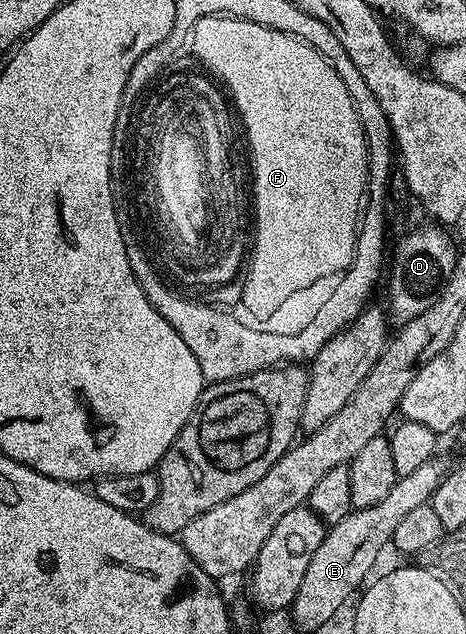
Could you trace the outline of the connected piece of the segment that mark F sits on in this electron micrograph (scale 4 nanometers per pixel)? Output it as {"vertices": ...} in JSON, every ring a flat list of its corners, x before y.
{"vertices":[[204,16,199,18,199,22,195,22,193,27,192,48,194,54,210,68,208,71,222,85,225,83,229,87,229,92,233,95,234,102,237,103,237,112,241,115,242,122,245,123,245,132,249,135,249,148,253,151,253,200,257,203,257,241,253,244,253,261,249,264,249,273,243,277,243,283,249,287,249,290,253,290,253,296,239,296,240,303,247,316,256,321,263,318,265,314,273,314,273,316,281,316,281,320,285,320,287,324,302,325,305,315,309,311,309,305,315,305,315,296,311,297,307,303,302,299,303,290,309,290,313,286,331,286,330,281,347,271,353,261,353,251,357,245,359,217,362,215,363,201,366,199,369,187,369,147,365,141,365,131,361,125,357,108,353,105,351,94,347,94,347,86,343,86,343,78,339,78,339,74,335,74,329,61,320,52,316,52,312,44,305,44,299,38,288,36,280,28,259,26,255,22,237,20,234,16]]}

